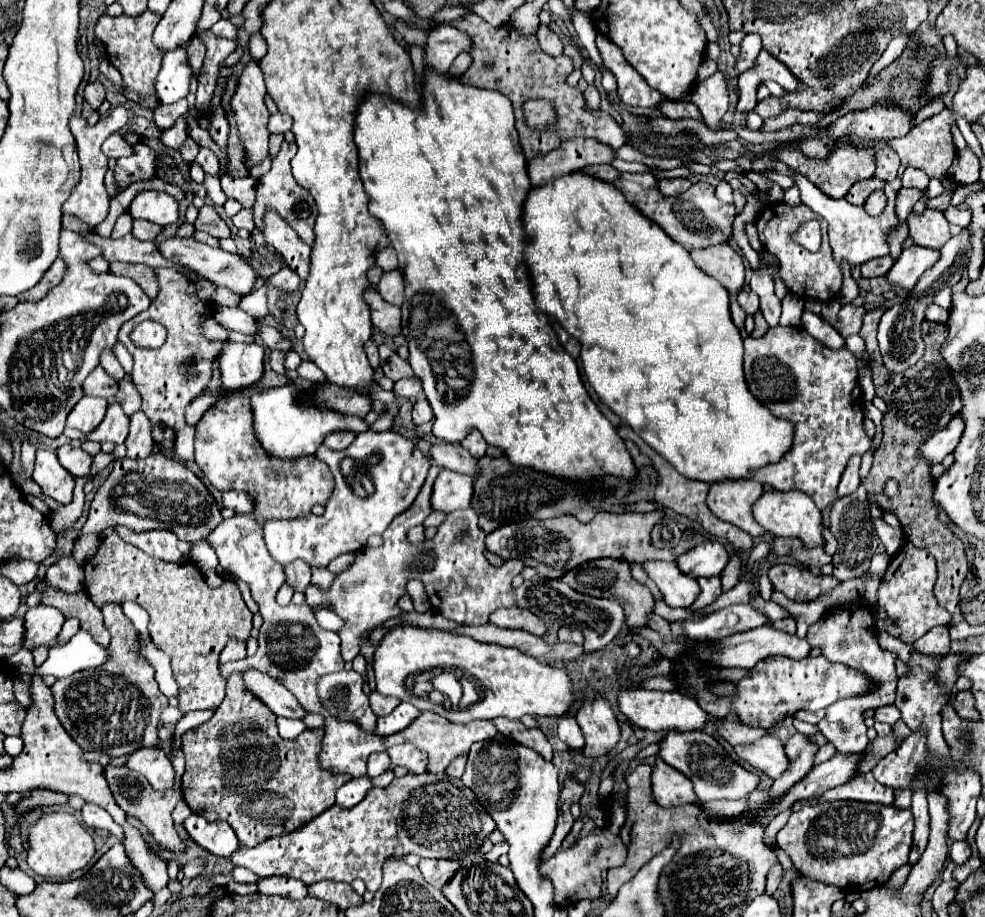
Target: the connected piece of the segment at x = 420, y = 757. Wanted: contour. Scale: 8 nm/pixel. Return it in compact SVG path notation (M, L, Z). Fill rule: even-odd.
M405 744L401 748L389 748L387 754L391 758L391 766L405 766L413 774L423 774L425 772L427 758L415 746Z

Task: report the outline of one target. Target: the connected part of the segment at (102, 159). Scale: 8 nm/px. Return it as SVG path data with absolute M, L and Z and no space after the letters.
M121 104L115 106L95 126L87 126L87 118L85 116L77 116L77 114L73 114L71 120L69 120L69 128L73 132L73 138L77 142L77 150L79 150L81 180L79 180L73 196L63 204L63 214L71 214L71 216L79 218L81 222L85 222L91 228L95 228L97 224L101 224L107 218L107 214L109 214L109 202L111 202L111 196L107 194L107 190L103 186L103 176L107 172L107 156L101 152L101 144L103 144L103 140L107 136L123 130L127 126L127 120L129 120L129 112Z

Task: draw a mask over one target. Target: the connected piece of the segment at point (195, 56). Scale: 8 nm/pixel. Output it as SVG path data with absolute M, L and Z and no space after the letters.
M193 36L193 38L189 40L189 46L187 46L189 64L191 64L191 70L193 70L193 74L191 74L191 82L197 82L201 64L203 64L203 60L205 60L205 52L207 52L207 48L205 48L205 44L201 42L201 38L199 38L199 36Z

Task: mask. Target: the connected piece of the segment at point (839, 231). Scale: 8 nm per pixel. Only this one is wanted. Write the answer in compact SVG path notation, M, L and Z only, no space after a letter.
M793 172L791 180L801 192L801 202L829 222L829 244L831 244L831 250L833 250L833 258L839 266L841 266L841 262L847 262L849 266L859 266L867 260L889 254L889 246L885 242L885 230L891 230L897 224L897 216L895 216L895 210L893 210L893 200L895 200L897 190L901 188L901 174L897 174L895 180L887 182L887 208L885 208L883 214L879 214L875 218L865 214L863 206L849 204L845 198L833 200L833 198L825 196L817 186L813 186L807 178L803 178L797 172Z

